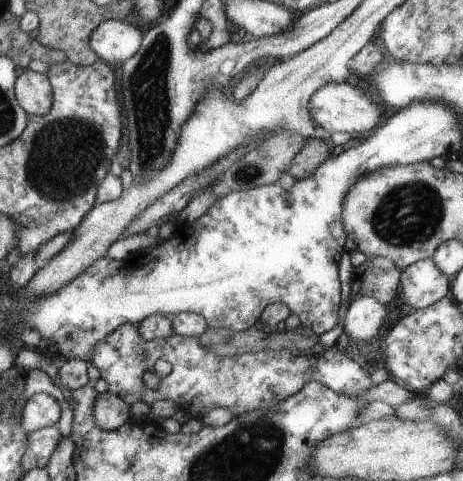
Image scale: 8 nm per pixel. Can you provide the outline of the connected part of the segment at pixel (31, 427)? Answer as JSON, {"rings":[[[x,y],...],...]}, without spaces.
{"rings":[[[45,393],[31,396],[22,409],[22,424],[28,434],[33,431],[57,425],[60,419],[60,404]]]}

